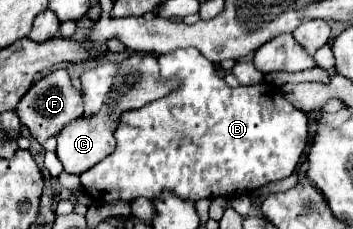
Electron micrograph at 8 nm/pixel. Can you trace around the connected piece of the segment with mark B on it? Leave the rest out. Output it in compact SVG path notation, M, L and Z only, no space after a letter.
M185 47L185 49L177 49L173 53L167 53L167 55L159 55L159 69L161 69L161 81L169 81L169 79L179 79L179 87L173 89L169 95L157 99L157 101L151 101L147 105L143 105L141 109L135 109L135 111L125 111L119 119L119 125L115 129L115 141L117 141L117 147L115 151L105 157L101 163L97 163L95 167L91 167L89 171L85 171L81 175L81 185L85 187L85 191L89 193L89 197L93 197L95 201L133 201L137 197L147 197L147 199L155 199L159 197L161 193L169 191L169 193L175 193L177 197L181 199L187 199L187 201L197 201L197 199L213 199L213 197L235 197L235 195L243 195L243 193L251 193L255 189L259 189L261 185L265 183L271 183L271 181L279 181L279 179L285 179L289 177L303 151L305 151L305 145L307 145L307 137L309 137L309 121L307 121L307 115L299 109L295 109L279 91L279 87L275 85L267 85L267 83L259 83L259 85L251 85L251 87L245 87L245 85L239 85L235 89L227 87L223 83L223 79L217 75L215 71L215 65L211 61L207 61L197 49L193 47Z

